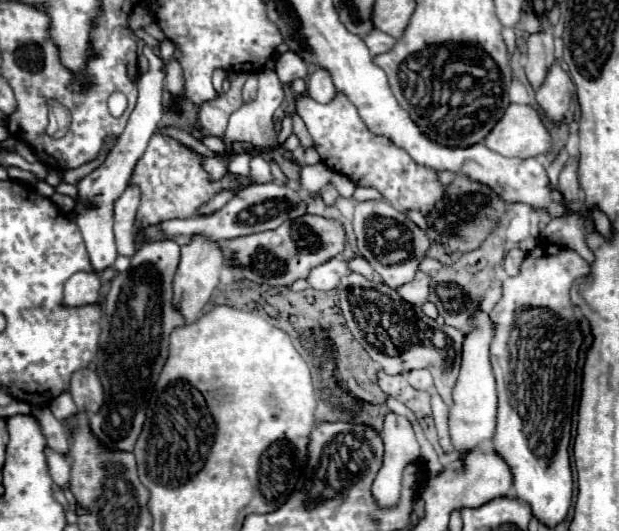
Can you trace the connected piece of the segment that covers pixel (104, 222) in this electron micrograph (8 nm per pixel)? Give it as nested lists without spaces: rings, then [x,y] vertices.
[[[145,47],[143,53],[149,59],[149,71],[143,73],[137,81],[139,99],[137,99],[133,113],[129,115],[125,131],[119,135],[119,139],[117,139],[115,147],[109,151],[105,163],[77,183],[77,203],[73,209],[75,223],[79,225],[79,229],[83,233],[87,253],[89,253],[89,259],[91,259],[95,271],[103,271],[105,267],[111,267],[117,259],[115,237],[113,237],[113,203],[127,189],[133,169],[135,169],[137,161],[141,159],[141,155],[145,153],[147,143],[155,135],[157,123],[161,121],[161,115],[163,115],[161,95],[163,95],[163,79],[165,79],[165,61],[159,55],[155,55],[151,47]]]

